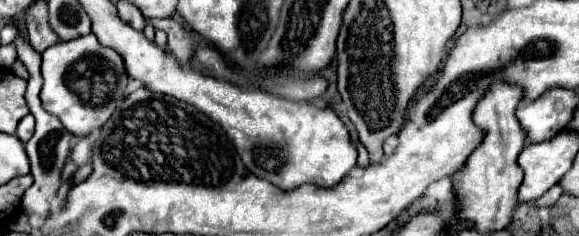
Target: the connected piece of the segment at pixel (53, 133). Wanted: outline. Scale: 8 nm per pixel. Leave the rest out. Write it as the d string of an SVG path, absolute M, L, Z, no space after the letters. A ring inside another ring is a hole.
M20 35L16 41L16 49L18 49L18 57L36 57L34 61L22 61L30 73L30 79L28 79L28 89L26 89L26 103L30 107L30 113L36 117L36 133L32 135L32 139L26 143L26 155L30 159L30 173L34 177L34 183L32 187L26 189L24 197L22 197L22 209L26 215L40 215L40 217L48 217L50 215L50 199L58 193L60 185L62 185L62 167L66 163L66 159L70 157L70 151L72 151L72 139L74 135L68 133L64 129L64 125L52 115L48 113L42 103L40 103L40 87L42 87L42 77L40 77L40 53L36 53L28 41Z

